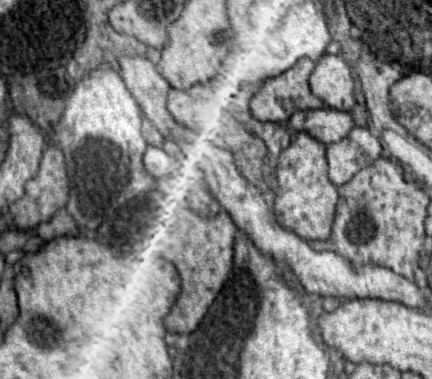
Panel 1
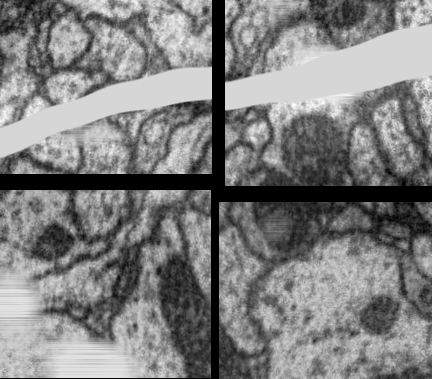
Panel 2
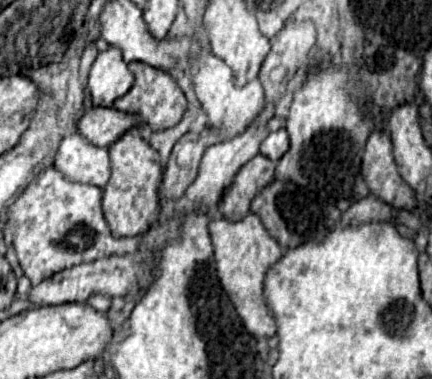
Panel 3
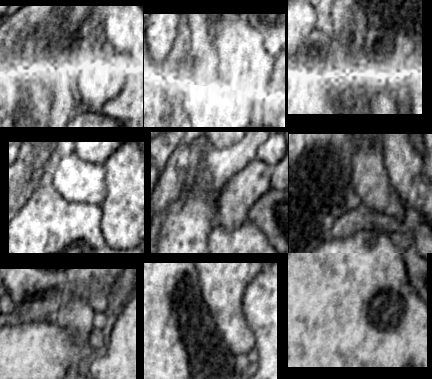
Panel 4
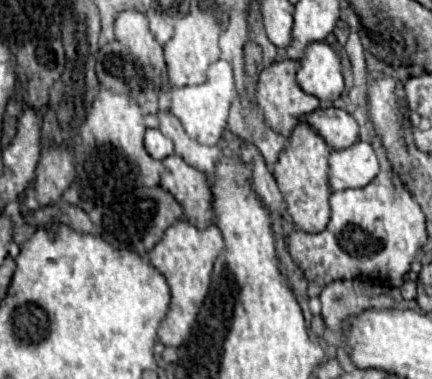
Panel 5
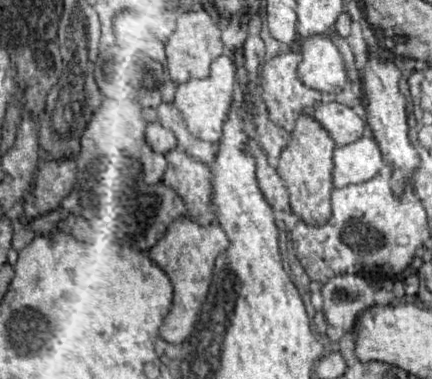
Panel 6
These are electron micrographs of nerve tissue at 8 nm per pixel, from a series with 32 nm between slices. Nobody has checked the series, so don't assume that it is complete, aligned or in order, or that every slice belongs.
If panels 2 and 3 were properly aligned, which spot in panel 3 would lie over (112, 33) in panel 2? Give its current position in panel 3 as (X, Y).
(154, 80)

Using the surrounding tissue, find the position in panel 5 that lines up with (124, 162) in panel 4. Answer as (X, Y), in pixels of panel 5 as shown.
(307, 147)

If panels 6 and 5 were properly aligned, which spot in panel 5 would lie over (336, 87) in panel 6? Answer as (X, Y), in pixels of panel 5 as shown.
(334, 93)

